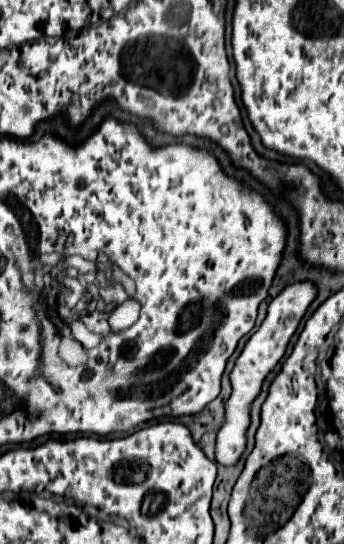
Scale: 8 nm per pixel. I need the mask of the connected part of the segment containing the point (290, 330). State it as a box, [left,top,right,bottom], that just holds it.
[215,282,317,466]

